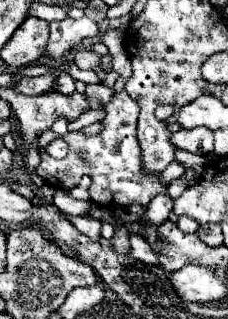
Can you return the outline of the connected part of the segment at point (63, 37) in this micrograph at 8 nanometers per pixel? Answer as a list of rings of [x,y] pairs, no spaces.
[[[82,16],[80,20],[70,20],[70,18],[56,20],[56,22],[50,22],[48,26],[50,26],[50,42],[48,42],[46,54],[52,60],[58,60],[70,50],[74,50],[84,38],[96,36],[96,30],[98,30],[98,24],[88,16]]]

